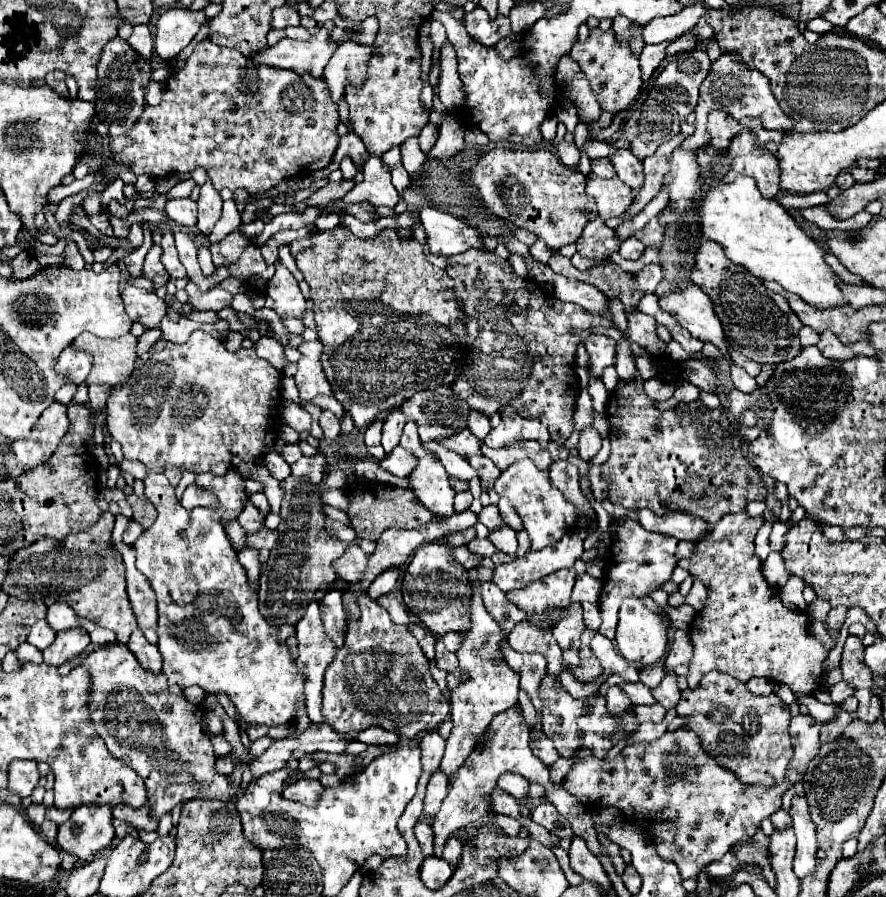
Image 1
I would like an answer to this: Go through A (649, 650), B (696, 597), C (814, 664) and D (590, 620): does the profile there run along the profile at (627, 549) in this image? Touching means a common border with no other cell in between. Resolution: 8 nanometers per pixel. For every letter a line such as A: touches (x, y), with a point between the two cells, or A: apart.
A: touches (618, 612)
B: apart
C: touches (692, 555)
D: touches (600, 616)

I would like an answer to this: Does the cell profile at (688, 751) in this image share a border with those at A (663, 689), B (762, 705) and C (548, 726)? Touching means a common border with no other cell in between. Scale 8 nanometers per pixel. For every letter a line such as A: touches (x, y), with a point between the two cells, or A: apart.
A: apart
B: touches (735, 774)
C: touches (591, 751)

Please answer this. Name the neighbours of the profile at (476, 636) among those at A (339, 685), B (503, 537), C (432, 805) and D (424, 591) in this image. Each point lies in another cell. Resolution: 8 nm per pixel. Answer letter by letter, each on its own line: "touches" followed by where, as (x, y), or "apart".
A: touches (449, 707)
B: apart
C: touches (444, 773)
D: touches (470, 603)

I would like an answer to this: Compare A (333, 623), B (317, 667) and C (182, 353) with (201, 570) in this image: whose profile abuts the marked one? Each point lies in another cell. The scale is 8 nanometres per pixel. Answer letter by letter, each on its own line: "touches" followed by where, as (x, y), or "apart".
A: apart
B: touches (303, 679)
C: touches (163, 475)

